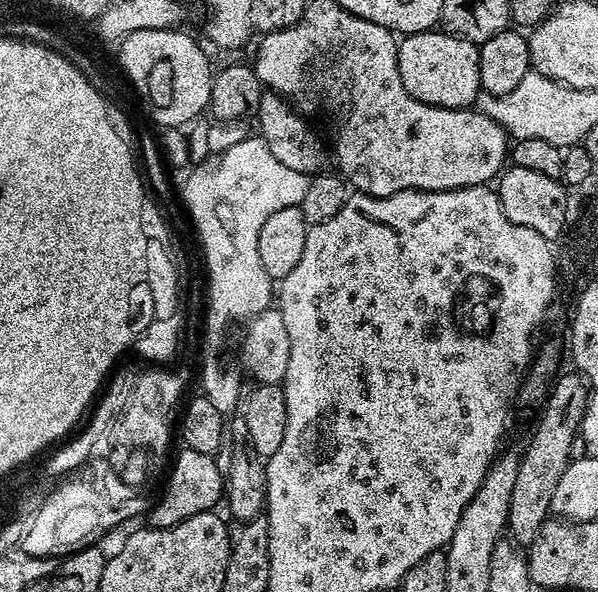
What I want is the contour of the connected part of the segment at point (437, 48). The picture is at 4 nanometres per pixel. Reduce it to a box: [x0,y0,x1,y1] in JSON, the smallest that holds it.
[398,29,482,108]

